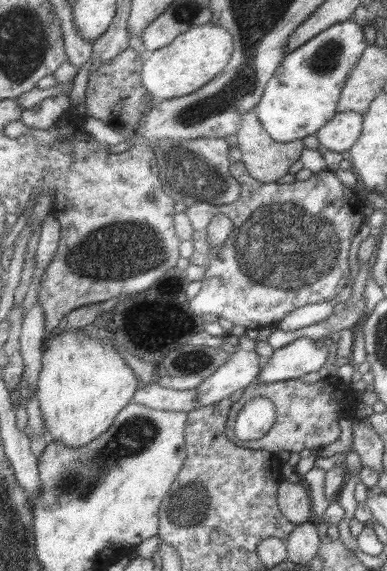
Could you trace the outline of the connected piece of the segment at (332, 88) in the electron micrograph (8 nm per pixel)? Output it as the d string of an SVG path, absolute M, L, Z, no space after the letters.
M351 19L329 26L281 59L255 106L255 114L275 142L314 135L336 113L342 87L367 48L361 26Z

